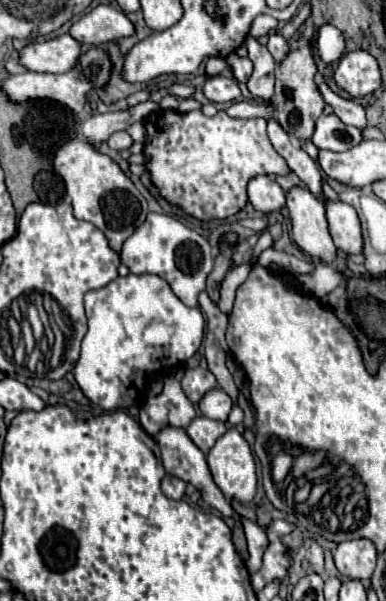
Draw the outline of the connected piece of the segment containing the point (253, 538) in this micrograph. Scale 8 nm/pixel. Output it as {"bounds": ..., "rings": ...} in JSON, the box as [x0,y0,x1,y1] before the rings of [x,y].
{"bounds":[241,519,267,573],"rings":[[[241,519],[243,527],[245,527],[245,535],[247,535],[247,543],[249,543],[249,561],[247,561],[247,569],[249,573],[257,571],[257,561],[261,561],[263,557],[263,549],[267,547],[267,535],[265,531],[247,519]]]}

